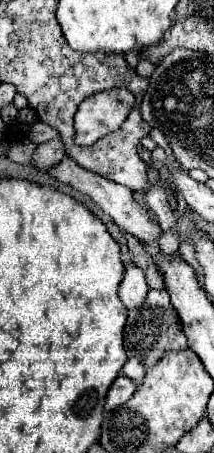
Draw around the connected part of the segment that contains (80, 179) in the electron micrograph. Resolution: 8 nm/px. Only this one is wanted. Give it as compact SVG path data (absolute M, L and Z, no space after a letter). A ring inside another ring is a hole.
M64 157L56 167L52 167L52 169L50 169L50 175L56 177L58 181L68 183L68 185L72 185L74 189L90 195L92 201L94 201L98 207L102 207L102 211L106 211L106 213L114 219L114 223L118 225L120 231L138 237L138 239L140 239L142 243L146 243L146 245L154 243L154 241L160 237L162 229L160 229L158 223L148 215L148 211L134 199L134 193L132 193L128 187L122 187L122 185L118 185L118 183L102 177L102 175L96 175L96 173L92 173L92 171L82 169L82 167L80 167L78 163L74 163L74 159L70 159L70 157Z

